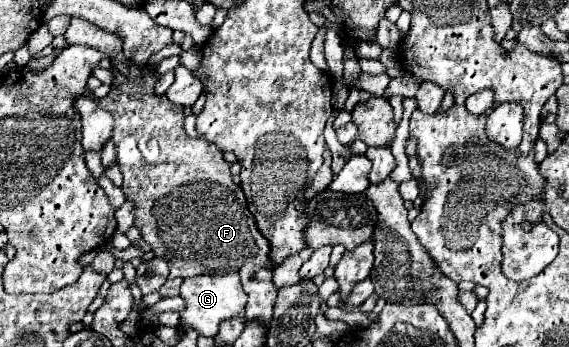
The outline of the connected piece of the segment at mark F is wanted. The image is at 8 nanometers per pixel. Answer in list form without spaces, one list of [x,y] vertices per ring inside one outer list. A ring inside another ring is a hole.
[[[76,16],[70,18],[70,26],[64,36],[70,44],[88,44],[92,48],[102,48],[102,52],[110,52],[112,56],[112,90],[98,104],[114,118],[112,140],[116,144],[116,160],[120,172],[124,174],[122,190],[136,204],[136,228],[140,230],[142,238],[152,246],[152,252],[158,258],[164,258],[170,264],[170,278],[236,272],[242,280],[244,292],[248,294],[246,320],[258,320],[268,330],[276,300],[276,286],[272,282],[274,268],[270,262],[270,242],[258,230],[256,220],[248,210],[246,196],[242,188],[234,184],[230,164],[226,164],[222,152],[214,144],[206,140],[194,140],[184,132],[184,108],[174,106],[166,96],[154,94],[154,84],[158,80],[156,70],[130,64],[120,52],[122,40],[118,36]]]

